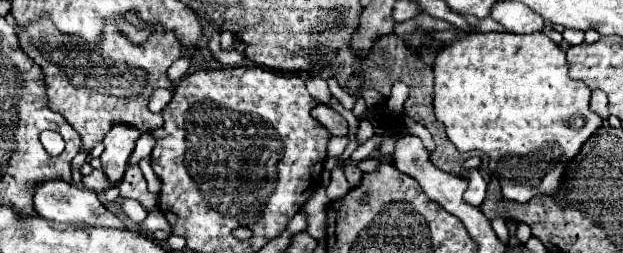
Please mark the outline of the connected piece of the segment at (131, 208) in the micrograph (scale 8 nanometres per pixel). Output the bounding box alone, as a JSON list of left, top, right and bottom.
[120,199,148,223]

